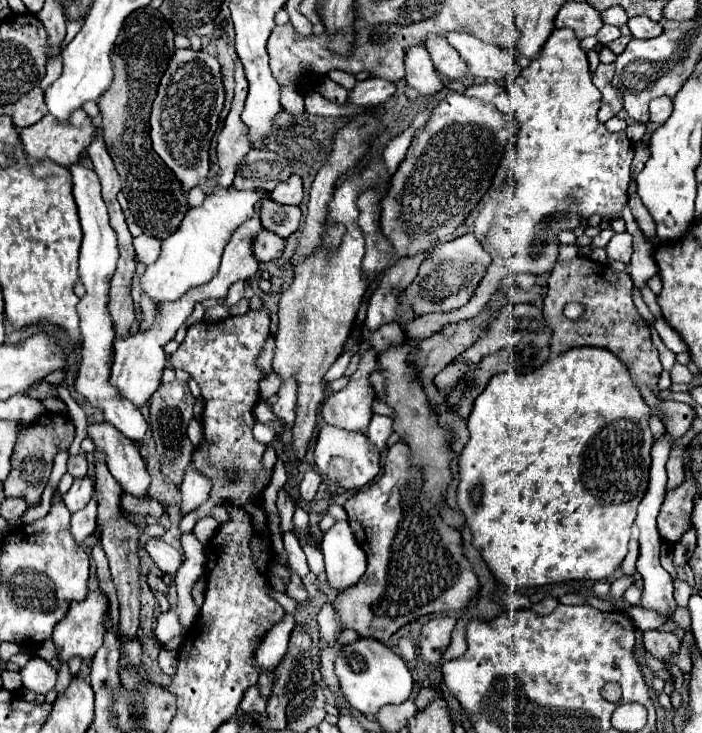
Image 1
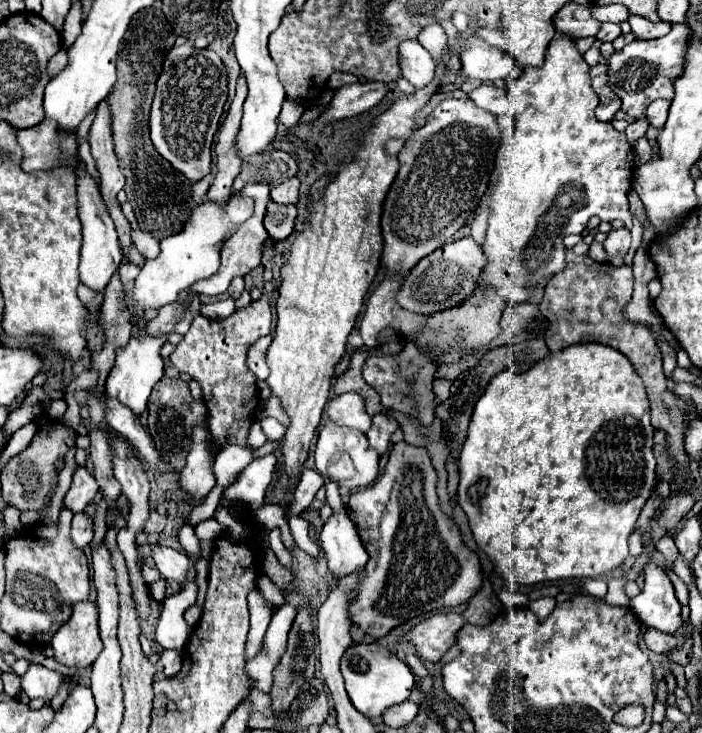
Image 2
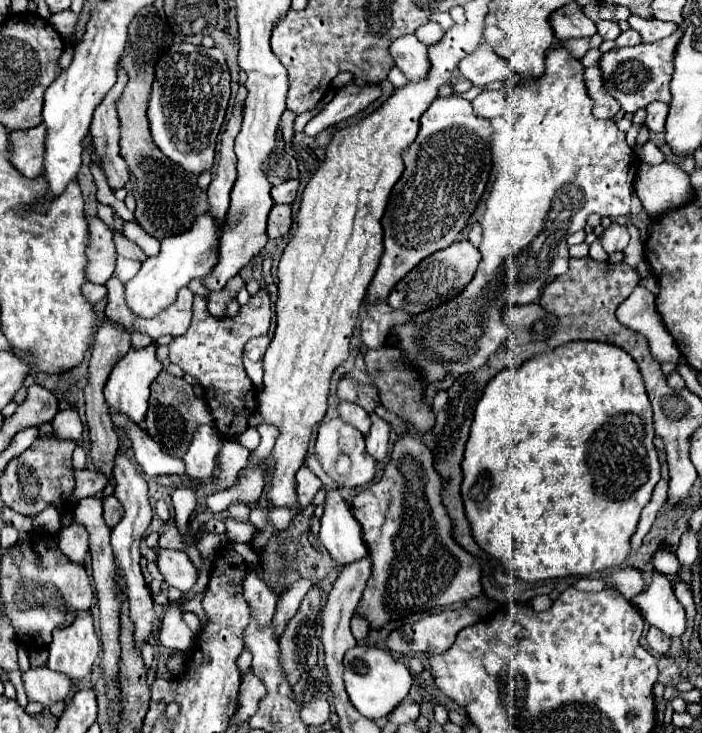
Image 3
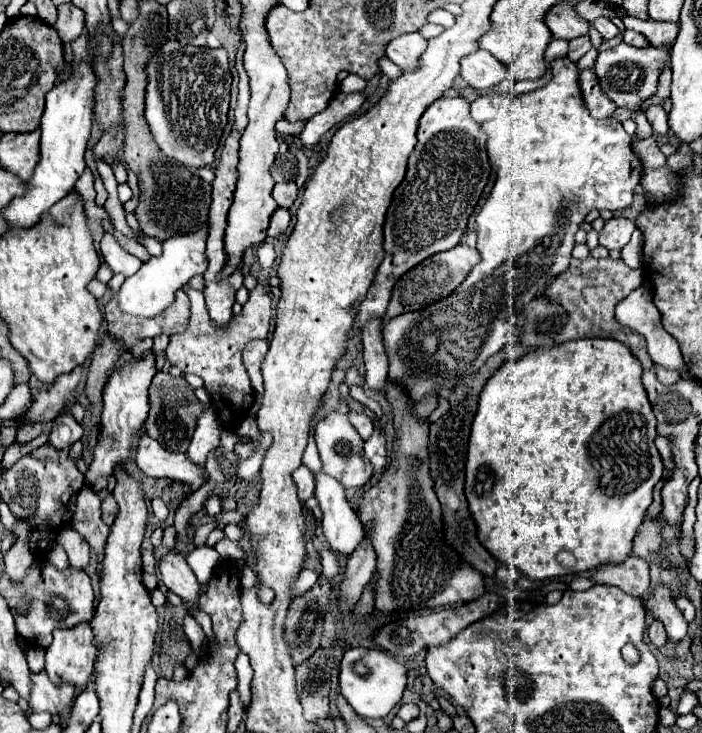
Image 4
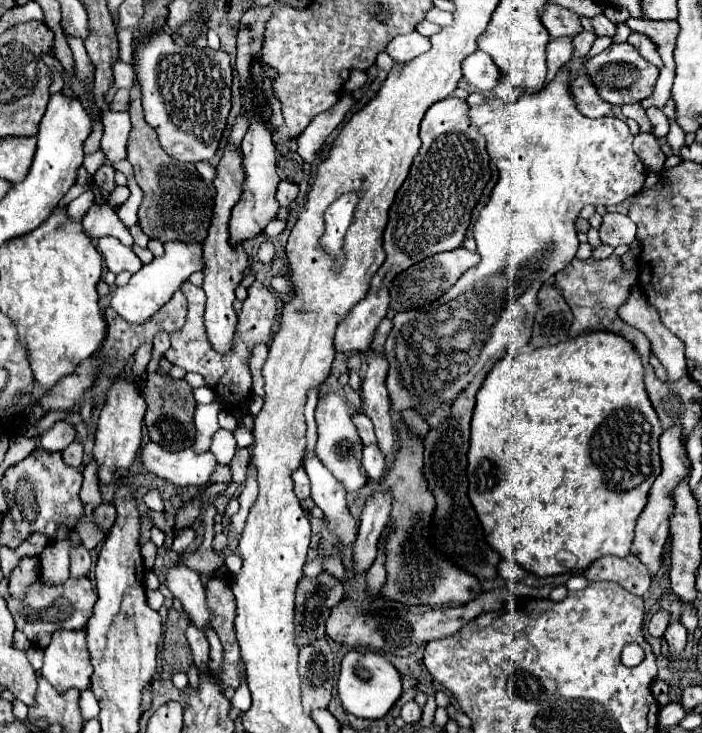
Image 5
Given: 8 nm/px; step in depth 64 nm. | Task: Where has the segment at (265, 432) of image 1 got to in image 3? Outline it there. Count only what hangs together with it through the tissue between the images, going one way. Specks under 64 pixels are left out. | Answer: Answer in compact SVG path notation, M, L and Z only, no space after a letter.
M248 428L248 430L238 438L238 442L240 442L244 448L248 448L248 450L256 450L258 444L260 444L260 434L258 434L256 428Z

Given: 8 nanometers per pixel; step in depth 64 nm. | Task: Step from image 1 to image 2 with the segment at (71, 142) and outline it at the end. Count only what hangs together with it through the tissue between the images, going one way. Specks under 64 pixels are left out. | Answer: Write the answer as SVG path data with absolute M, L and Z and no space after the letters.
M44 118L40 124L18 130L18 142L22 142L24 172L58 168L64 156L78 156L78 142L74 134L62 132L52 120Z

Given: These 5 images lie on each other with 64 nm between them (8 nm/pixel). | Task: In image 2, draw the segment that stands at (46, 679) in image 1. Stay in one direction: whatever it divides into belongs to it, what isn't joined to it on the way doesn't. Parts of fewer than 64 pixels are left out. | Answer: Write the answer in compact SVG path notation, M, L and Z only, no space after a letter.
M30 664L28 670L20 678L22 678L22 690L30 698L44 698L48 702L56 696L64 676L48 670L42 664Z

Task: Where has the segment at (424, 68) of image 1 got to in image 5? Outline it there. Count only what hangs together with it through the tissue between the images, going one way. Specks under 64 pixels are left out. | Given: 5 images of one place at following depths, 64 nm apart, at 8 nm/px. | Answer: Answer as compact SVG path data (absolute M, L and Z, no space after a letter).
M410 32L410 34L402 34L402 36L396 36L386 52L388 56L396 62L396 64L406 64L410 62L412 58L416 58L418 54L426 52L430 48L430 40L426 36L422 36L420 32Z

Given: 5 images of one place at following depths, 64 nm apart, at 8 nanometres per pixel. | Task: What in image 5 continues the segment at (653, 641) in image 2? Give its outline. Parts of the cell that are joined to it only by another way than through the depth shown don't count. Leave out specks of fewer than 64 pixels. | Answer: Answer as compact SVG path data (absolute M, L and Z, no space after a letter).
M658 610L658 612L652 616L652 620L648 622L648 632L650 632L650 636L654 636L654 638L662 638L670 618L672 618L672 616L670 616L668 610Z

